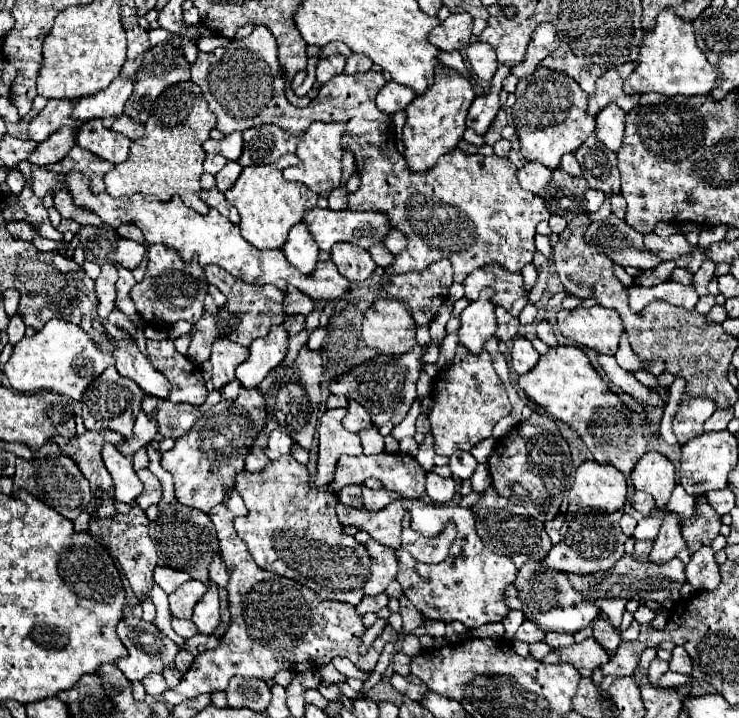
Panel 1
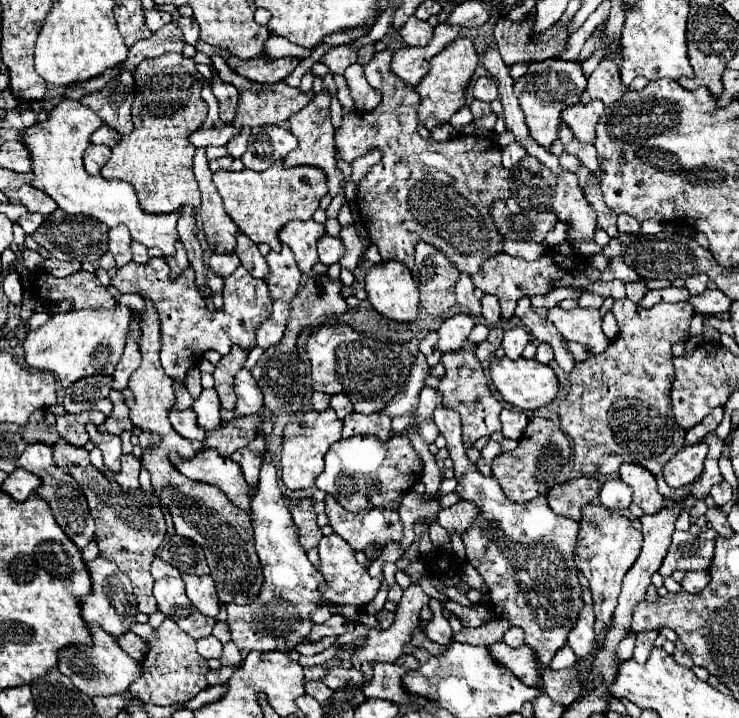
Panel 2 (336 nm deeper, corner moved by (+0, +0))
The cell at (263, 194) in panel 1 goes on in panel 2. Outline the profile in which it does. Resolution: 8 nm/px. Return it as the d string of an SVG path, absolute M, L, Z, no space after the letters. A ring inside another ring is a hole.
M273 165L267 171L217 171L213 173L213 183L223 199L225 211L237 223L237 227L253 241L267 243L273 251L281 249L279 231L293 219L307 221L319 209L321 197L327 193L327 179L319 169L307 165L285 169L283 165Z

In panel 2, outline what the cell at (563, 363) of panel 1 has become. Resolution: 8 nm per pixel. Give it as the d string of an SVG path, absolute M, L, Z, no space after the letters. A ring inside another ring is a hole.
M507 357L493 359L491 379L495 389L501 393L501 397L519 409L531 409L531 411L541 409L551 405L561 395L561 385L555 371L549 365L541 365L537 359L529 359L529 361L523 357L519 357L517 361L511 361Z

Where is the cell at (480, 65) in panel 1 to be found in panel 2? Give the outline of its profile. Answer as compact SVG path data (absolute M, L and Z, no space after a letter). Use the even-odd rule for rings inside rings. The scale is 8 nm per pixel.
M479 77L475 81L475 85L473 85L473 95L475 95L475 99L487 101L487 103L491 103L493 99L497 99L499 89L497 89L495 79L493 77Z

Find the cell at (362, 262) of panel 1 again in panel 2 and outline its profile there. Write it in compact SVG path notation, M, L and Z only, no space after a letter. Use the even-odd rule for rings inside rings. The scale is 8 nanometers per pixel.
M331 235L321 237L317 249L319 249L319 261L323 265L327 265L327 267L337 263L343 257L343 253L345 253L345 245L341 243L341 239L335 239Z

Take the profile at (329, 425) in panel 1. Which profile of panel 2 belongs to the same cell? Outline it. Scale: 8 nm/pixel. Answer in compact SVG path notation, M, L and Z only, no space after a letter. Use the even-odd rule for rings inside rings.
M329 407L325 411L309 411L285 427L283 451L281 451L281 479L289 489L309 489L323 471L323 455L333 443L341 439L343 421L337 419L335 411Z

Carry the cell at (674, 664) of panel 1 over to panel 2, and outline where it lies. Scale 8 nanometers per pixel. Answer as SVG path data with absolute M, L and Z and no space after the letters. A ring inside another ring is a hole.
M681 641L675 643L675 653L673 653L673 657L675 657L675 661L677 661L679 665L683 665L683 667L693 667L693 661L691 661L691 657L689 657L689 653L687 653L687 649L685 649L685 645L683 645Z

